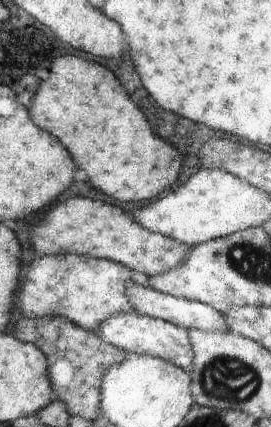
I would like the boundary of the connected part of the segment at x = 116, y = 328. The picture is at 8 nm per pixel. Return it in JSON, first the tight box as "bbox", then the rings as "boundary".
{"bbox":[95,311,194,373],"boundary":[[[132,311],[128,314],[116,314],[116,316],[106,318],[98,326],[95,334],[98,334],[104,342],[108,342],[126,353],[148,354],[148,356],[162,358],[162,360],[171,362],[174,366],[182,368],[188,373],[192,372],[194,350],[192,350],[188,330],[184,327]]]}

